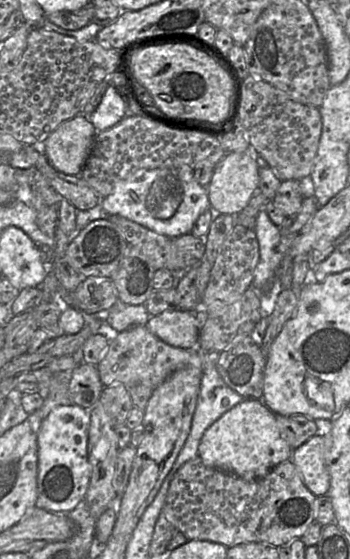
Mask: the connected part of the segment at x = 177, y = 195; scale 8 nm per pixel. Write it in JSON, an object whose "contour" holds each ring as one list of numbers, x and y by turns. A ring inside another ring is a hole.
{"contour":[[178,168,141,170,118,181,112,193,102,198,97,207,78,210,76,228,67,236,70,243,92,221,118,215,172,239,191,233,198,217,210,208,207,188,196,181,193,170]]}

